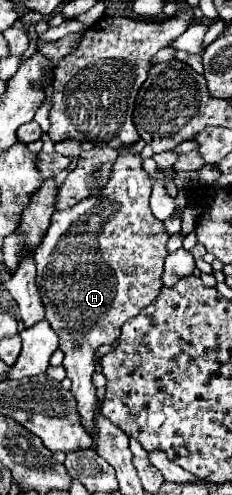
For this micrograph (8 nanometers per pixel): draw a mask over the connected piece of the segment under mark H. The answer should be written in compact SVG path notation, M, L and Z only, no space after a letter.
M123 147L119 155L121 157L117 157L117 161L113 163L113 173L103 189L103 195L89 197L71 209L53 213L51 225L35 251L37 289L41 293L43 307L47 309L45 317L59 335L59 349L65 353L63 367L67 369L67 377L73 381L71 393L77 399L77 415L81 419L81 425L89 431L93 439L97 439L95 419L101 407L101 401L95 395L95 385L91 381L91 375L95 371L93 355L97 347L117 341L121 325L127 319L135 317L161 291L161 273L167 255L165 243L169 239L169 235L163 229L163 223L157 217L153 217L149 207L153 183L141 167L141 155L129 153L127 147Z

